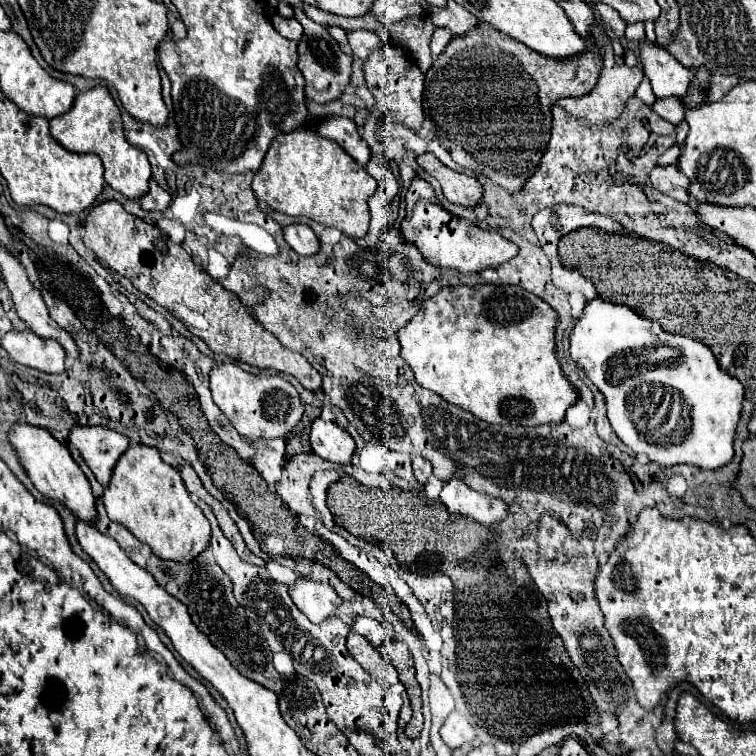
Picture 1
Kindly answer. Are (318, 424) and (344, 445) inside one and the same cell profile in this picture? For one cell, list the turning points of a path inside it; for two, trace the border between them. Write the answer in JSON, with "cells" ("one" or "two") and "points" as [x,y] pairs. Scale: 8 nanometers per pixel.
{"cells":"one","points":[[332,434]]}

